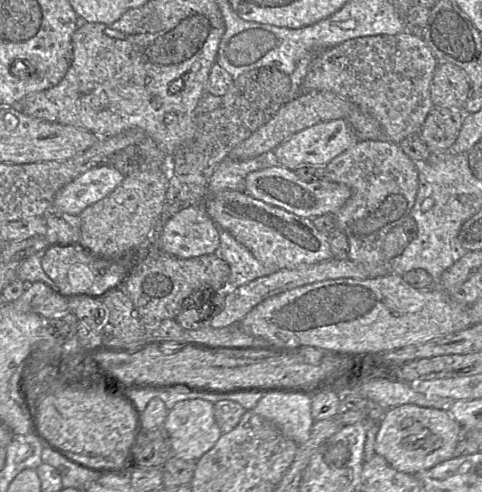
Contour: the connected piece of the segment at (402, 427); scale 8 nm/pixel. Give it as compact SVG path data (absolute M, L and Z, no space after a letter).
M402 404L385 411L376 435L374 451L375 454L384 457L395 470L415 474L454 457L455 447L462 436L463 428L448 411L415 404Z

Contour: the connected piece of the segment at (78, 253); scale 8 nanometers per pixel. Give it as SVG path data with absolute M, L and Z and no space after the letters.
M79 244L49 245L42 258L44 272L54 281L56 293L67 299L80 296L100 296L105 291L120 286L131 269L142 258L141 253L133 253L118 259L107 259L96 256Z

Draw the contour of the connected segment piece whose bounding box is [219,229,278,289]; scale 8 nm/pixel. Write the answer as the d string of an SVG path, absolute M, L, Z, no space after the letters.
M220 229L220 256L230 267L228 288L237 288L255 279L270 275L278 269L270 268L258 261L252 253L239 243L228 231Z

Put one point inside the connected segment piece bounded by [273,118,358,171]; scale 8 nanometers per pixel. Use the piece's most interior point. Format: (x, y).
(317, 145)

